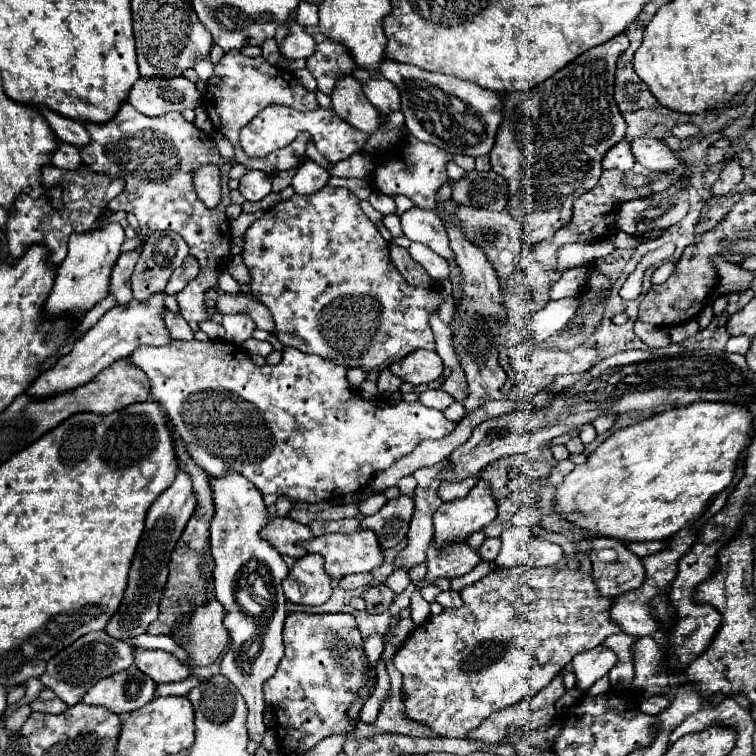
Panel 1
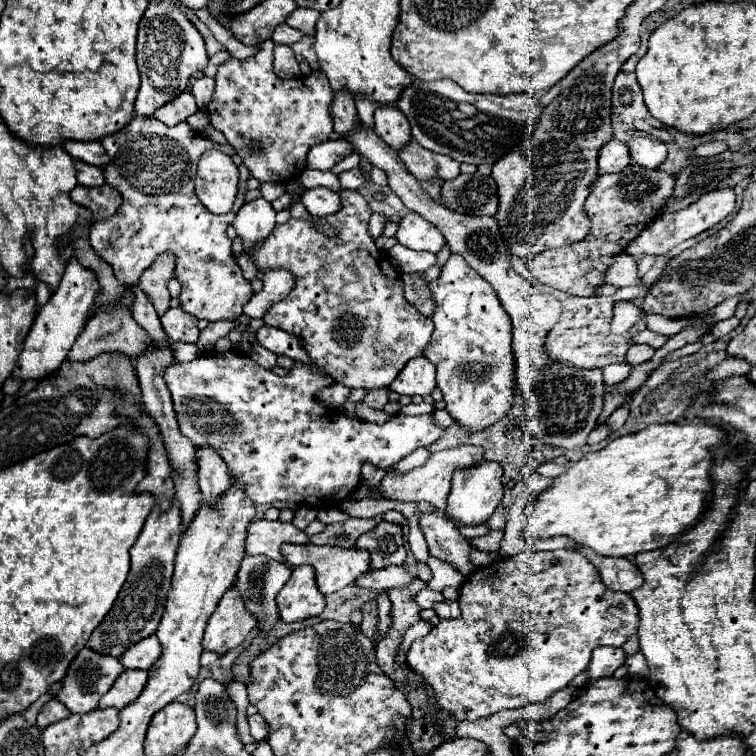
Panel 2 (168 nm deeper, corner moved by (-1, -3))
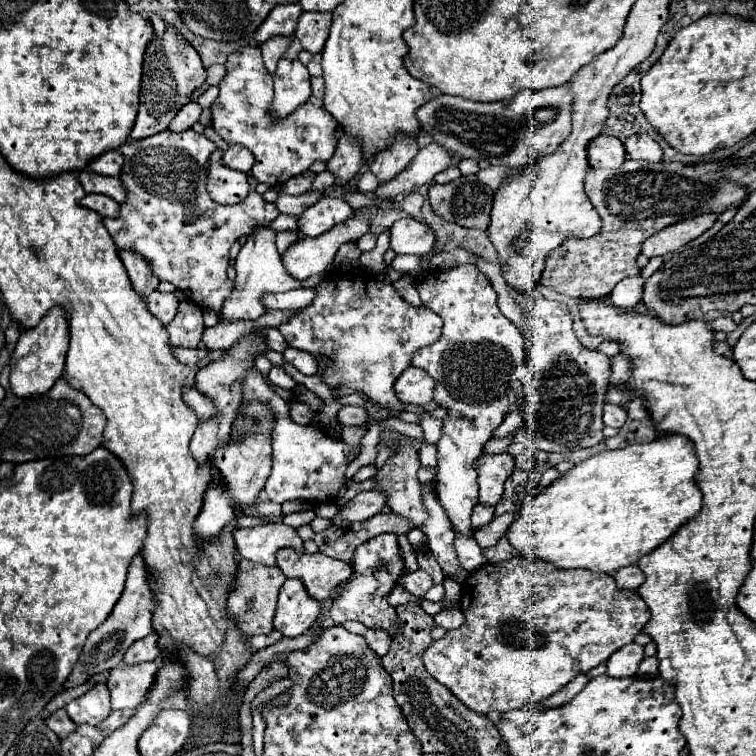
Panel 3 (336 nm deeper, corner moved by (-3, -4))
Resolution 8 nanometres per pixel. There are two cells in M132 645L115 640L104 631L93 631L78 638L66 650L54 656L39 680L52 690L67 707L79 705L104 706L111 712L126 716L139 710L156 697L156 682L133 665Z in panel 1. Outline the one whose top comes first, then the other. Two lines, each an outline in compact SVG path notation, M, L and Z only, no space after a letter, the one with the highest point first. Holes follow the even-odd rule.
M93 631L78 638L66 650L54 656L46 666L45 673L39 680L45 685L44 688L52 690L55 695L63 700L67 707L82 703L85 693L97 682L121 673L133 665L132 645L123 641L115 640L105 634L104 631Z
M132 665L121 673L94 684L83 697L83 704L104 706L111 712L126 716L139 710L156 697L156 682Z

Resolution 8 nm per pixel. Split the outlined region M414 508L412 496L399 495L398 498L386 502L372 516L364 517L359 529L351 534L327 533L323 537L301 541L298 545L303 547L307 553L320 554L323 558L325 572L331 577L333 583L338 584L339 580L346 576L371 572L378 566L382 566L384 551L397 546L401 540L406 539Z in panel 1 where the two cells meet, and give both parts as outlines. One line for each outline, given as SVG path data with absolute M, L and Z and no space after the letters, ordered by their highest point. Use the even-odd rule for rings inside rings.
M401 496L384 504L372 516L361 520L360 530L372 530L380 549L389 550L406 539L415 505L412 496Z
M360 530L351 534L327 533L323 537L314 537L308 541L298 543L307 553L320 554L323 558L325 572L331 577L333 583L338 584L339 580L362 572L371 572L382 566L384 551L379 547L377 537L372 530Z

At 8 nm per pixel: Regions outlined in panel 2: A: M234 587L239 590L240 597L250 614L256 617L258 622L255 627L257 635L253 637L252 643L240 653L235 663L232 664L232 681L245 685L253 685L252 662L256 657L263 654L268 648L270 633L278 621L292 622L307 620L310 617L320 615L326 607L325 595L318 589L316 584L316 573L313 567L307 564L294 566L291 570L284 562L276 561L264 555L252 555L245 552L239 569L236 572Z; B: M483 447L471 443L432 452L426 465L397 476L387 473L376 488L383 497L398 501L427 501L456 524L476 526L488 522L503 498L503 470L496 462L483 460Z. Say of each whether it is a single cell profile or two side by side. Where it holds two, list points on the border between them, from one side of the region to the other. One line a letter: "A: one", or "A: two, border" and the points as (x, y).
A: two, border (291, 570), (287, 581), (275, 596), (276, 608), (281, 619)
B: two, border (483, 461), (468, 468), (460, 469), (451, 478), (450, 489), (444, 508), (445, 513)

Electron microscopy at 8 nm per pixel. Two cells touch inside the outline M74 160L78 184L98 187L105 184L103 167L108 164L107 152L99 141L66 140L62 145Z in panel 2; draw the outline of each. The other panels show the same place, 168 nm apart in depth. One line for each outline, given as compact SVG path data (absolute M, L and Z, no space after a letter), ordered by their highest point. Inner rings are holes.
M66 140L62 145L73 160L84 161L85 164L103 168L108 164L107 152L99 141Z
M74 160L74 168L78 184L84 187L98 187L105 184L103 168L85 164L80 160Z

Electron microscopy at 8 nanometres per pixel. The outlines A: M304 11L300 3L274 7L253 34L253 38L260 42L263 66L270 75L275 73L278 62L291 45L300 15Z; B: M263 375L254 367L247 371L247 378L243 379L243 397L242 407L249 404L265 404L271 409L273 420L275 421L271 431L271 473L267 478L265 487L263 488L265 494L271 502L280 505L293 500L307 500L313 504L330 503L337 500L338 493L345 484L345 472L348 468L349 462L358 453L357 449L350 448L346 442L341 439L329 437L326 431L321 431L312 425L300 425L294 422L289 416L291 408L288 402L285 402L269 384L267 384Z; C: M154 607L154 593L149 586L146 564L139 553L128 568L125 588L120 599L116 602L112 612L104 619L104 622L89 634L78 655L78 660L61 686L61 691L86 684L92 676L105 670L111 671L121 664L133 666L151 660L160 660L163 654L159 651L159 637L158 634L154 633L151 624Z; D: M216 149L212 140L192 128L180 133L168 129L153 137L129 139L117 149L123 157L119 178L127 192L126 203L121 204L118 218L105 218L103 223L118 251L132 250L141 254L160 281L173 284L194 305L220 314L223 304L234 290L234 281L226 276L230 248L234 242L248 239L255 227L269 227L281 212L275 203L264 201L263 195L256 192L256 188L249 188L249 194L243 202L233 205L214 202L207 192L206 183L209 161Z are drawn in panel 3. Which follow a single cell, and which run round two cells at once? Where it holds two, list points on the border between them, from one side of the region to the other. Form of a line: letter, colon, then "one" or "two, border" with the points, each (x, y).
A: two, border (292, 37), (274, 35), (261, 45)
B: one
C: two, border (153, 633), (148, 633), (138, 639), (123, 654), (122, 663)
D: one

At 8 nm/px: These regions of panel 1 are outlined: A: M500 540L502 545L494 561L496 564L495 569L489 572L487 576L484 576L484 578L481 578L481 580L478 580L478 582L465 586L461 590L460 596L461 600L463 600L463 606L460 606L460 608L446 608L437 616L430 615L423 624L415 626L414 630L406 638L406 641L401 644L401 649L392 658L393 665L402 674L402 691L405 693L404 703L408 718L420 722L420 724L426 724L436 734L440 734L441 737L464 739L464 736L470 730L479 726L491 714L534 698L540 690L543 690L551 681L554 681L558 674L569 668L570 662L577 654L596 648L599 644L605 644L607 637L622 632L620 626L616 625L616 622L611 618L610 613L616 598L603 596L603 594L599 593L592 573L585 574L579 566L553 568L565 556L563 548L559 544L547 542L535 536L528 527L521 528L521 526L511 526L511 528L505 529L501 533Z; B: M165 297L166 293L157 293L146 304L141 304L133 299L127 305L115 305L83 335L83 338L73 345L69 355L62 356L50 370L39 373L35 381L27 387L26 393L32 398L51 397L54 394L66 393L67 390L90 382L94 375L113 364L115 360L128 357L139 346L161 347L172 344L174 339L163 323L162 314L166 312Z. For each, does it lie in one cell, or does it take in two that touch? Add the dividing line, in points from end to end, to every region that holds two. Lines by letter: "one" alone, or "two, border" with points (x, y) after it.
A: two, border (496, 567), (511, 567), (523, 564), (552, 567)
B: one

